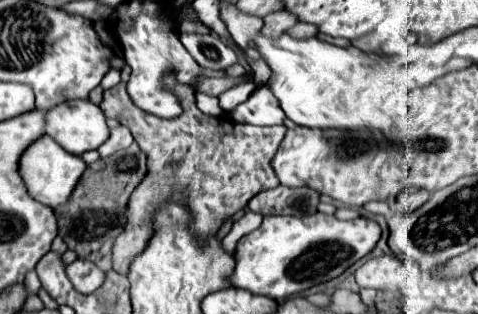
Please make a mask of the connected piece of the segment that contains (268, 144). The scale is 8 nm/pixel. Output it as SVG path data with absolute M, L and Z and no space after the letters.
M125 83L107 89L101 103L101 109L109 119L121 121L121 125L133 133L141 151L147 155L149 167L145 179L131 195L125 231L113 245L113 269L123 275L127 273L133 257L145 249L151 237L153 211L171 193L189 203L189 209L193 209L193 231L197 235L207 235L217 231L229 215L243 209L253 195L279 185L271 161L287 133L285 125L257 127L235 123L231 117L209 117L195 107L193 87L177 83L173 91L183 101L183 113L175 119L161 119L141 111L131 101Z

